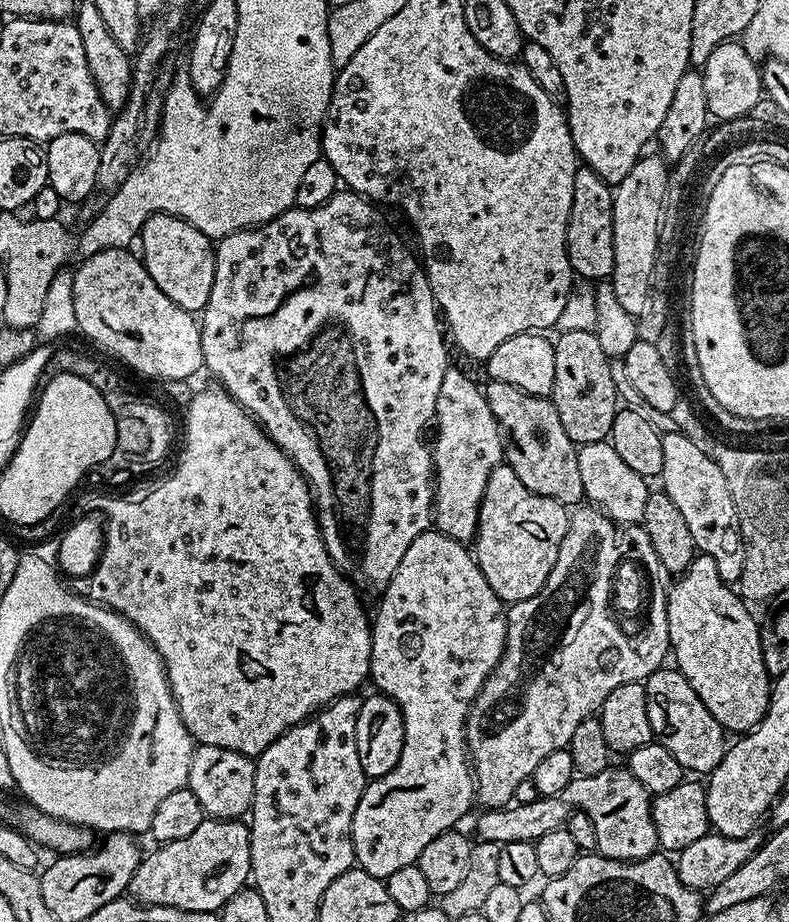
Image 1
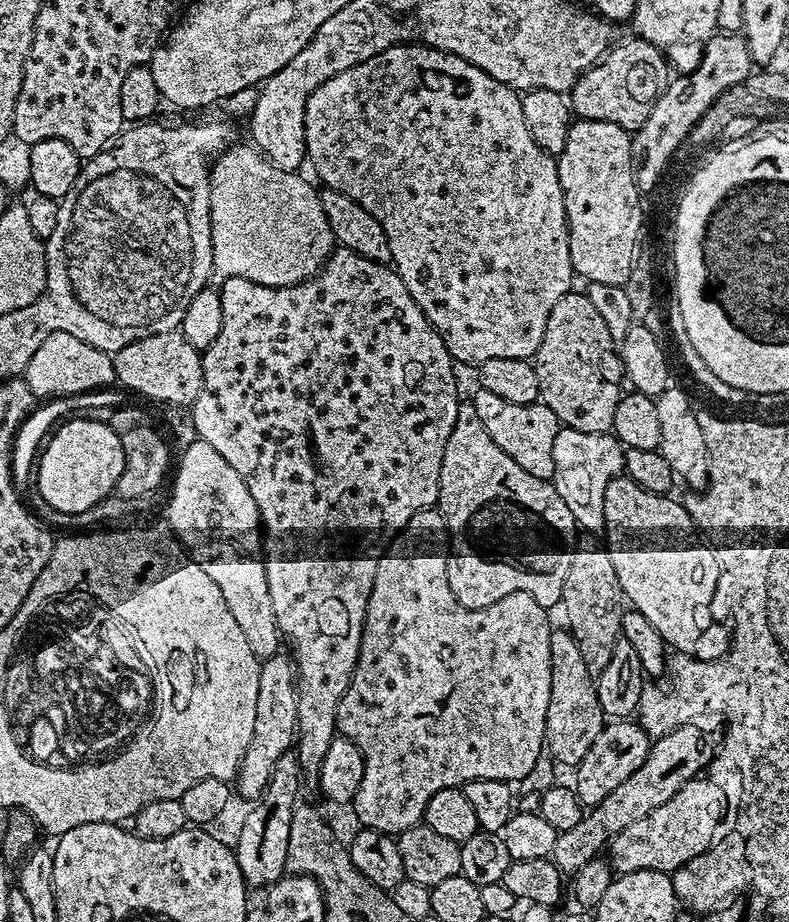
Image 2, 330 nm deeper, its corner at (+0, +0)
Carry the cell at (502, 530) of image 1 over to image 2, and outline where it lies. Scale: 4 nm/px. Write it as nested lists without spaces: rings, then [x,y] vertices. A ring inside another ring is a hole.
[[[470,402],[461,403],[458,418],[454,422],[454,434],[442,466],[438,507],[452,535],[448,588],[462,607],[472,612],[482,612],[511,592],[525,592],[541,606],[559,605],[563,601],[566,582],[570,578],[570,566],[574,562],[574,550],[581,538],[574,514],[570,514],[566,502],[562,502],[549,481],[526,474],[518,462],[498,450],[494,438],[490,438],[490,430],[482,426],[482,418]]]

